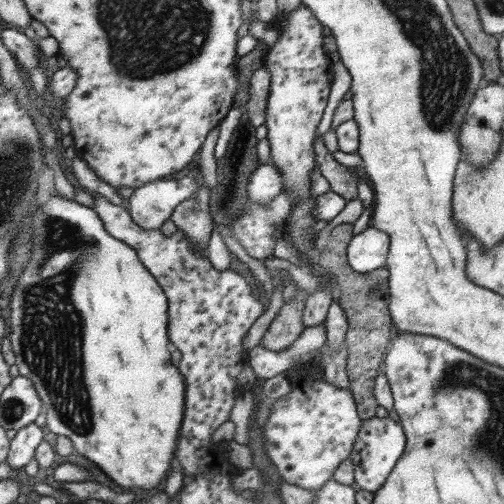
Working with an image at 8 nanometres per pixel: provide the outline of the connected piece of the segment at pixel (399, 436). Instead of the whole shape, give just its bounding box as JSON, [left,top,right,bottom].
[348,416,405,493]

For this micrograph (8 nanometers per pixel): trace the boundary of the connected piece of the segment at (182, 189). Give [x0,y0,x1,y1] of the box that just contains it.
[128,170,201,229]

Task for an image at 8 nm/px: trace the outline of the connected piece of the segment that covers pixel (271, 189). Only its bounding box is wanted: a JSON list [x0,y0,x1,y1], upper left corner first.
[249,161,283,203]

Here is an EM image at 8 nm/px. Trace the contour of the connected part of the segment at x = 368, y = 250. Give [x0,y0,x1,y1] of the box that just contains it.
[347,226,389,273]

